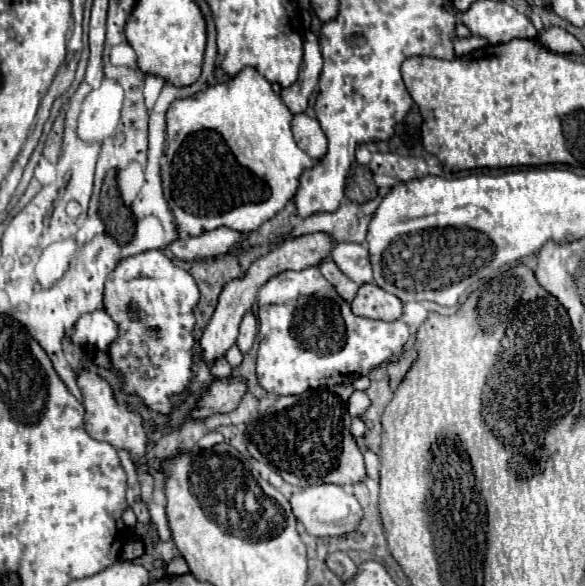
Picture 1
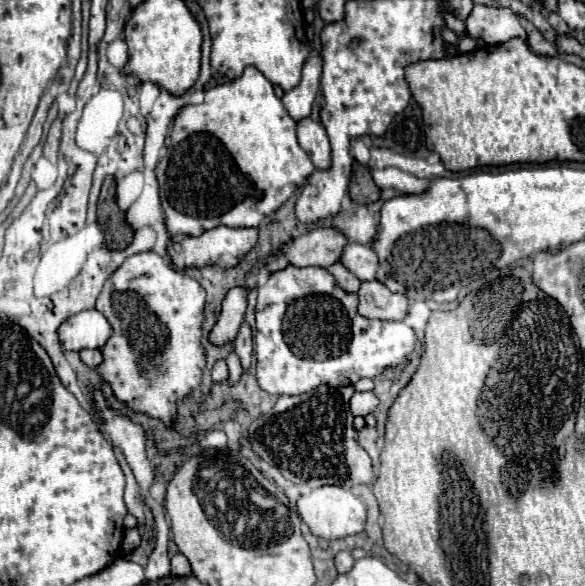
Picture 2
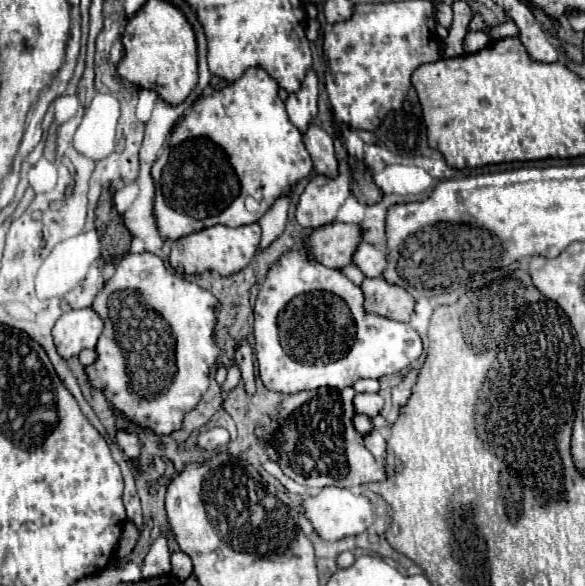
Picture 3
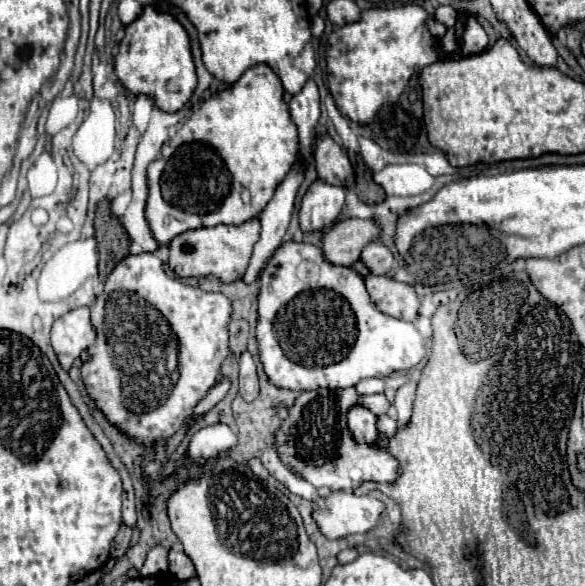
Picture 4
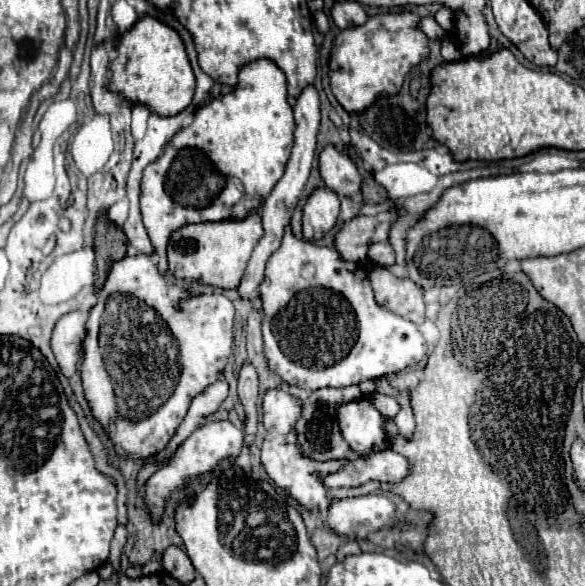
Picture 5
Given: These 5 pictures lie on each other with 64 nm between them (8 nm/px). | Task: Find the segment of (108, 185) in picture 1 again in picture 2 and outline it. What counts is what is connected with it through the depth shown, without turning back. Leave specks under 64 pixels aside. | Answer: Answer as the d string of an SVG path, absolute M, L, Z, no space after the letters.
M108 176L102 184L102 192L98 200L98 224L106 234L108 248L120 250L132 242L134 230L126 222L126 212L122 212L116 204L116 180L112 176Z

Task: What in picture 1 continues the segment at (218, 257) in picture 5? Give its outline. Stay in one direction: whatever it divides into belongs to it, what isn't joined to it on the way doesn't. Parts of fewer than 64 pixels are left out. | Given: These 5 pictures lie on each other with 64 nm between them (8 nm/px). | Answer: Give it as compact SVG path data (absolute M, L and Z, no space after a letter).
M216 228L210 232L202 232L200 236L178 238L168 248L178 260L202 260L230 252L240 238L242 234L238 234L236 230Z

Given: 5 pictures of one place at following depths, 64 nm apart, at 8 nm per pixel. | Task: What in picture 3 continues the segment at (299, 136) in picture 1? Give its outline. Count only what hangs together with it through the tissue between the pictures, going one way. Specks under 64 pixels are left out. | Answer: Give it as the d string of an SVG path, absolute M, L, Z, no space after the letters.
M310 124L304 132L302 132L302 142L306 146L306 150L312 156L314 162L314 170L318 174L326 174L326 176L336 176L338 172L338 164L334 158L334 146L332 146L332 136L322 130L316 124Z

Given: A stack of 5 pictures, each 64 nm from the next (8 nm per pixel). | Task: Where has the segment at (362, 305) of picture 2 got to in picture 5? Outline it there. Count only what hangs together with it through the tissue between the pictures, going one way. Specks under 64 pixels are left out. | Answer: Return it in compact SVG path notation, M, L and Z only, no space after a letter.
M374 268L368 274L368 280L374 290L374 298L382 308L414 324L424 320L422 290L412 280L398 278L386 268Z

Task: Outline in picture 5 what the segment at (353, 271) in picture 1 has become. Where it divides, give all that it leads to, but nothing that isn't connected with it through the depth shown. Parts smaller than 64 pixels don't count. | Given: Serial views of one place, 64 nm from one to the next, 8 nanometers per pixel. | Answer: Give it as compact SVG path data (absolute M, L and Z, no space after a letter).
M378 242L368 248L368 260L376 268L390 268L394 264L394 250L388 242Z

